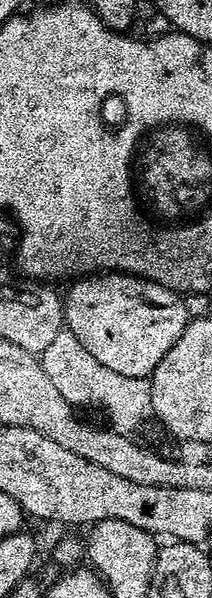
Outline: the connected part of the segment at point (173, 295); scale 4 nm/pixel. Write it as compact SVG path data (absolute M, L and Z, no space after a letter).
M104 270L99 274L88 274L71 281L68 293L63 293L64 322L67 331L82 342L86 354L94 354L102 366L110 366L117 374L126 374L130 378L151 377L152 371L166 358L170 346L182 338L189 322L184 296L169 285L158 280L145 278L140 274L129 274L123 270Z

